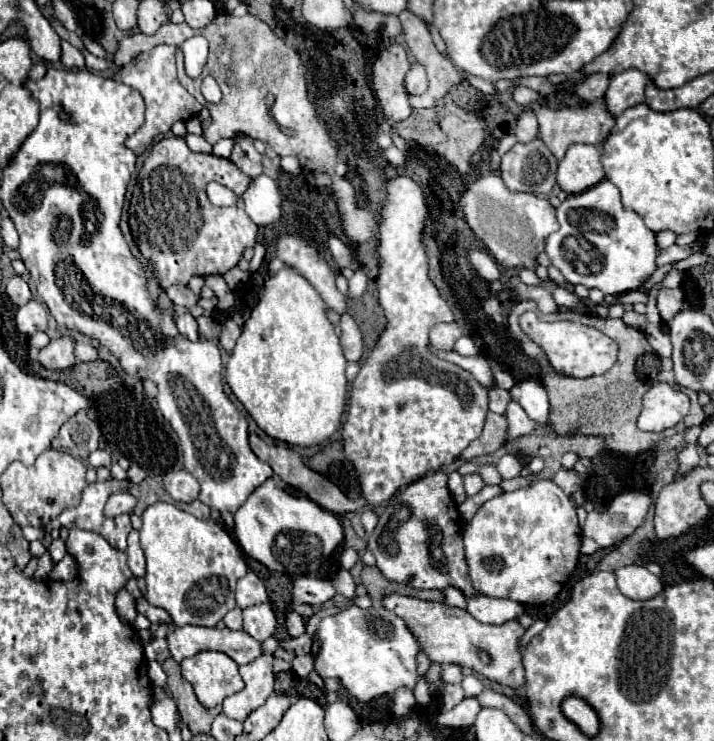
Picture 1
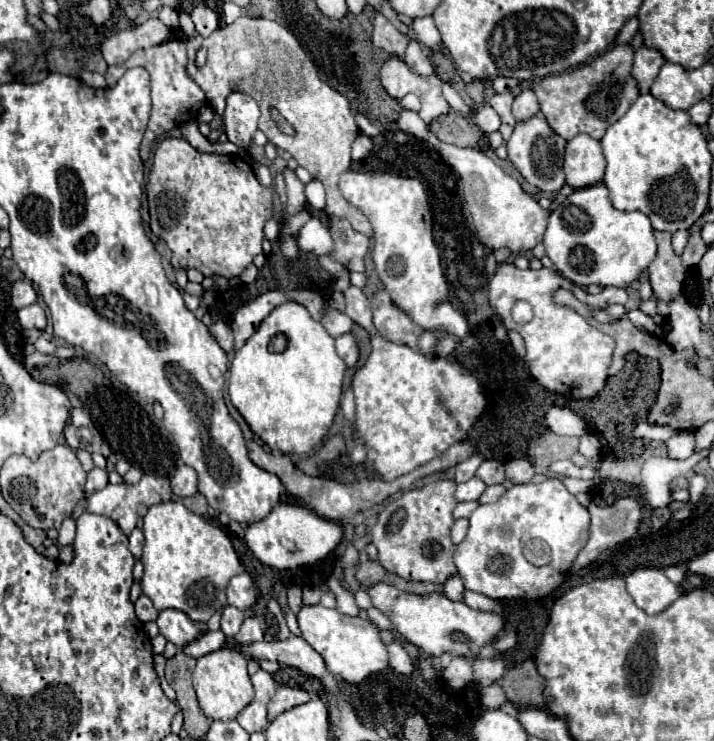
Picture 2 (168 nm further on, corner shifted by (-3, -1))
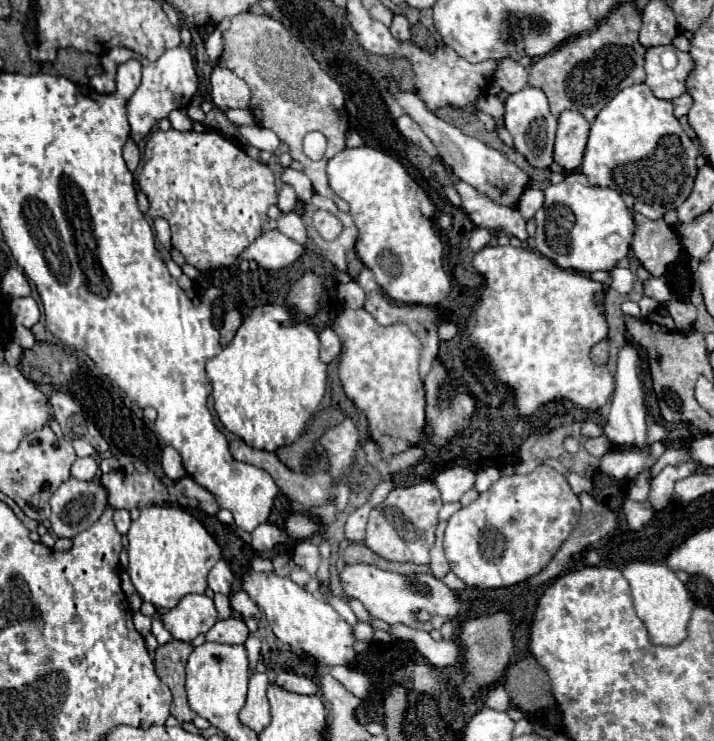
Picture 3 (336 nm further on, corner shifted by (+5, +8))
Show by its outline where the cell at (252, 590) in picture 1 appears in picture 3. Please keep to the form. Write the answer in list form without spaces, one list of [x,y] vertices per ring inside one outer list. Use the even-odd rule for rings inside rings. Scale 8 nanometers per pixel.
[[[220,559],[220,561],[210,569],[210,575],[208,575],[208,587],[210,587],[214,593],[230,595],[232,583],[234,583],[234,573],[232,573],[230,565],[228,565],[224,559]]]

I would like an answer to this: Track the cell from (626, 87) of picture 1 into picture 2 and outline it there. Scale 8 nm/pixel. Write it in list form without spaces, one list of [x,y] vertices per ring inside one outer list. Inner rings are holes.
[[[640,46],[640,48],[636,50],[632,74],[634,74],[634,78],[638,80],[642,94],[650,90],[650,84],[652,84],[652,80],[656,78],[656,74],[660,72],[660,66],[662,66],[664,62],[666,62],[664,56],[662,56],[658,50],[654,50],[654,48]]]

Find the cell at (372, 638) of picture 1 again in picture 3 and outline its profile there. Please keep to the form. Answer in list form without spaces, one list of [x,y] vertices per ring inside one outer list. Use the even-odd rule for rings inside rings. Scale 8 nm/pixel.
[[[246,573],[242,587],[264,611],[274,635],[288,643],[294,651],[302,649],[314,659],[324,661],[328,667],[348,665],[356,659],[356,635],[352,625],[346,619],[342,619],[324,599],[314,597],[288,577],[278,577],[276,573]]]

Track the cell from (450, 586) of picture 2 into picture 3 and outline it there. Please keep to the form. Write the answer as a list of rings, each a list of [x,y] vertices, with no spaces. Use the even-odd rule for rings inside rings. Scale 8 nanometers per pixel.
[[[440,521],[438,529],[436,529],[436,545],[432,549],[432,561],[430,561],[430,571],[436,579],[444,579],[446,573],[450,571],[450,565],[444,557],[444,551],[442,551],[442,537],[444,537],[444,529],[446,529],[446,521]]]

